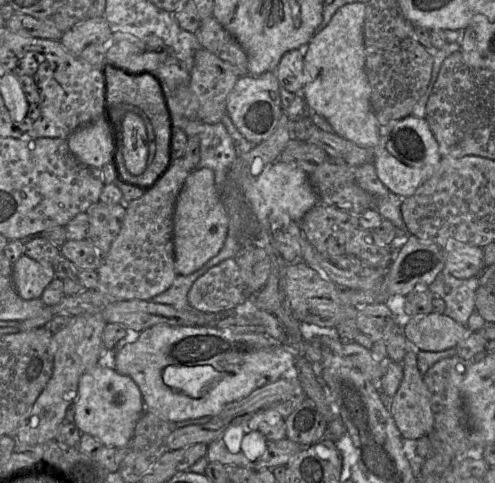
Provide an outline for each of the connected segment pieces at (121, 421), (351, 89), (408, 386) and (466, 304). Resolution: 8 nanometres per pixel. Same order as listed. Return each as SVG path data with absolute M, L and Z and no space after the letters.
M98 363L81 376L73 405L74 423L79 430L84 434L89 434L105 446L117 449L128 444L139 418L145 411L138 385L129 376L116 371L109 363Z
M354 2L341 7L329 24L315 34L304 54L305 85L303 97L312 111L325 118L339 136L365 148L375 148L381 139L381 126L371 106L371 86L366 74L364 22L366 3Z
M407 351L403 361L403 378L389 411L403 438L420 439L434 430L430 393L417 366L417 351Z
M443 269L430 284L429 289L434 297L439 297L445 301L444 315L466 326L469 317L473 312L476 312L478 283L479 276L457 279Z

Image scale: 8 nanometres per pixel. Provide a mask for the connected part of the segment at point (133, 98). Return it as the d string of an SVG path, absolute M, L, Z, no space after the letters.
M108 69L106 71L106 103L107 108L118 108L117 122L121 126L122 118L128 111L138 112L147 118L157 131L156 151L147 171L139 176L128 174L126 179L143 185L153 185L161 178L163 171L172 160L172 117L169 102L164 86L154 73L129 73L121 69Z

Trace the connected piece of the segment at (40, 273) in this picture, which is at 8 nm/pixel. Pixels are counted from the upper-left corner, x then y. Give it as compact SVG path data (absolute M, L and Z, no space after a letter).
M25 254L12 266L13 285L23 300L39 299L55 278L53 264L34 260Z

